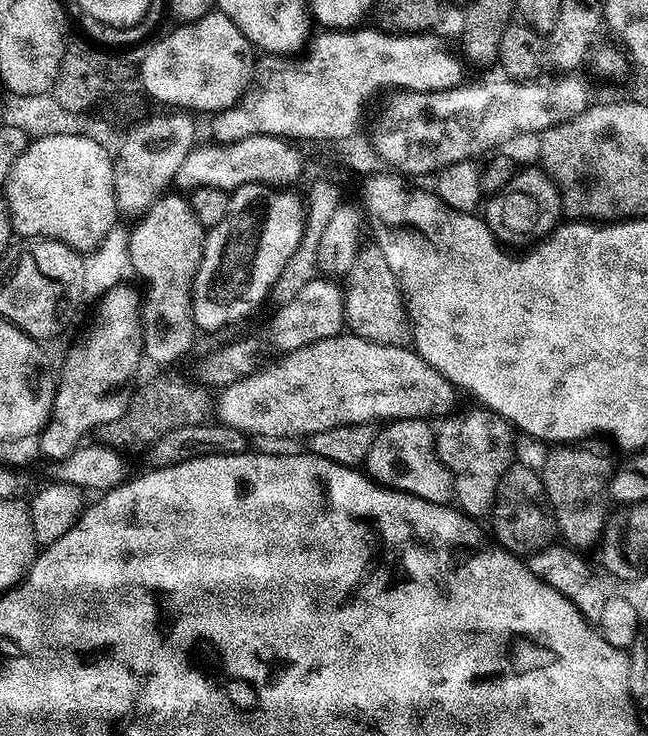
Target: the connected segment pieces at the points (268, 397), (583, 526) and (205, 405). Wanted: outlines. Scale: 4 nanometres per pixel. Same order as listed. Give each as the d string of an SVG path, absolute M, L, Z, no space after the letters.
M341 334L331 336L326 340L319 340L313 344L307 344L304 348L294 350L292 353L283 357L284 363L272 366L269 370L266 368L257 370L246 378L234 382L233 384L225 384L218 394L218 416L225 424L234 426L238 430L247 432L249 437L257 438L260 436L294 436L299 438L307 438L318 434L322 430L330 430L330 426L366 424L380 422L383 420L415 420L434 418L446 418L452 414L452 410L456 406L457 389L446 378L442 378L442 374L438 374L438 370L434 370L434 366L430 366L421 358L418 353L411 347L399 348L398 346L382 346L378 342L370 342L361 336L351 334Z
M588 446L553 447L542 467L544 489L556 516L559 535L577 550L591 549L603 531L604 522L610 515L606 493L614 471L613 461L608 461L602 453L592 448L584 447Z
M172 376L168 384L157 384L155 379L148 380L135 392L128 408L121 413L119 419L107 425L104 432L113 447L124 450L144 444L153 445L174 430L207 423L211 419L211 412L212 415L214 412L214 396L204 387L190 383L186 378L179 380Z

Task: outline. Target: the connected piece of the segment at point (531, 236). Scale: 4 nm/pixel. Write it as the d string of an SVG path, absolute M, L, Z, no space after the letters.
M539 166L524 168L508 179L508 185L487 201L488 209L482 212L488 229L505 246L528 246L545 237L562 220L560 192L548 173Z

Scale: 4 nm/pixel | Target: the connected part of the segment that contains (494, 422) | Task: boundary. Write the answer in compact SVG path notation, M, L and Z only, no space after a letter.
M478 410L466 420L448 418L435 429L436 453L438 458L450 470L452 491L455 503L465 516L473 518L487 517L496 505L496 491L502 474L513 463L512 435L513 429L507 420L494 412Z

